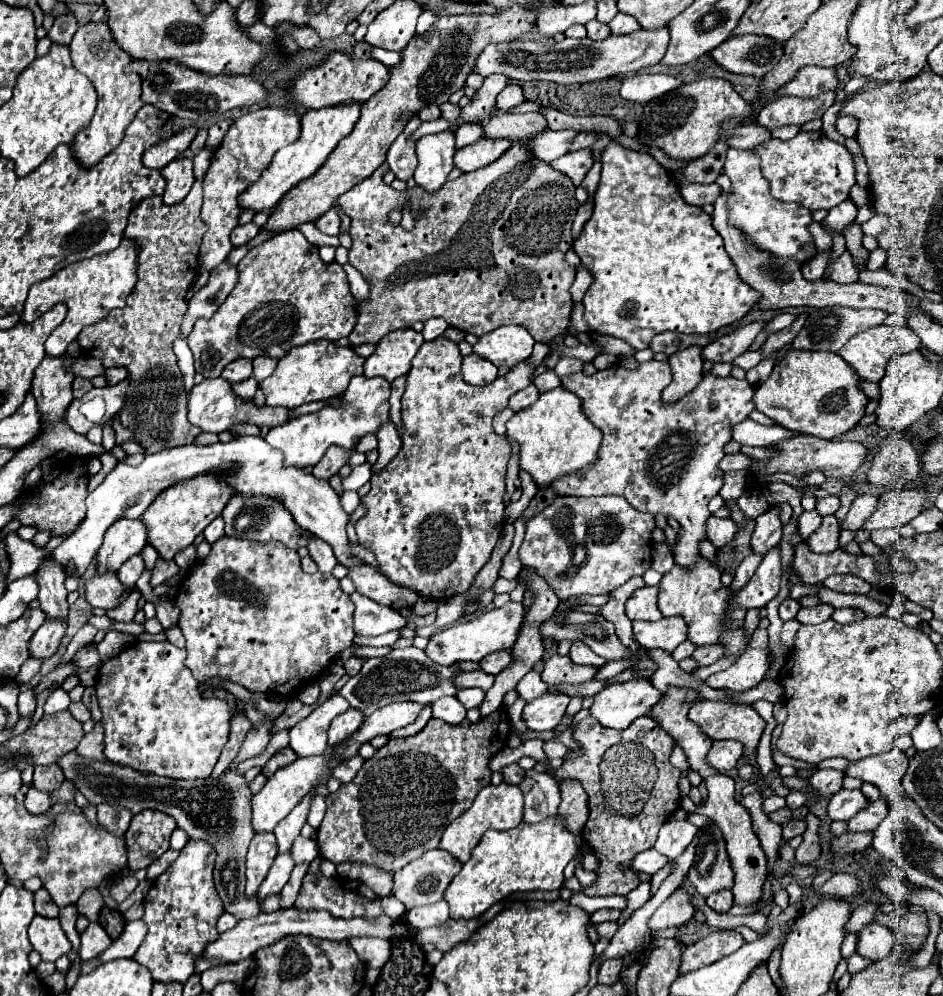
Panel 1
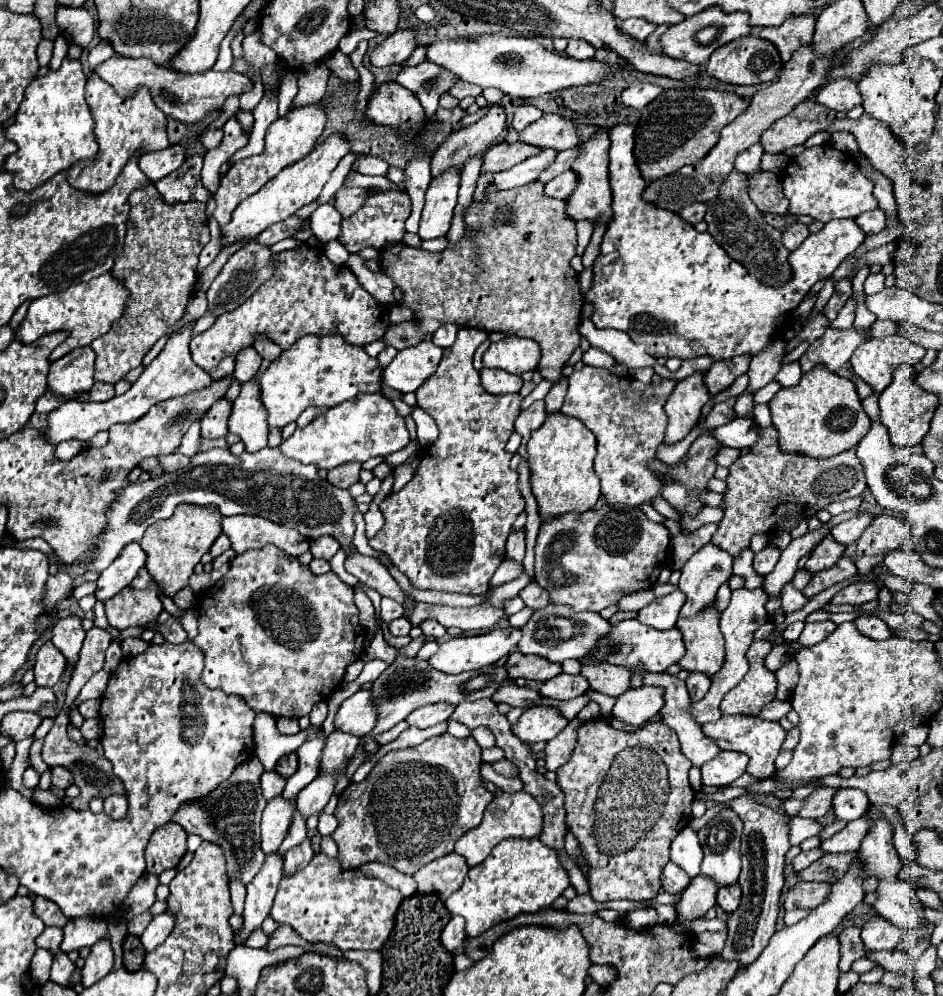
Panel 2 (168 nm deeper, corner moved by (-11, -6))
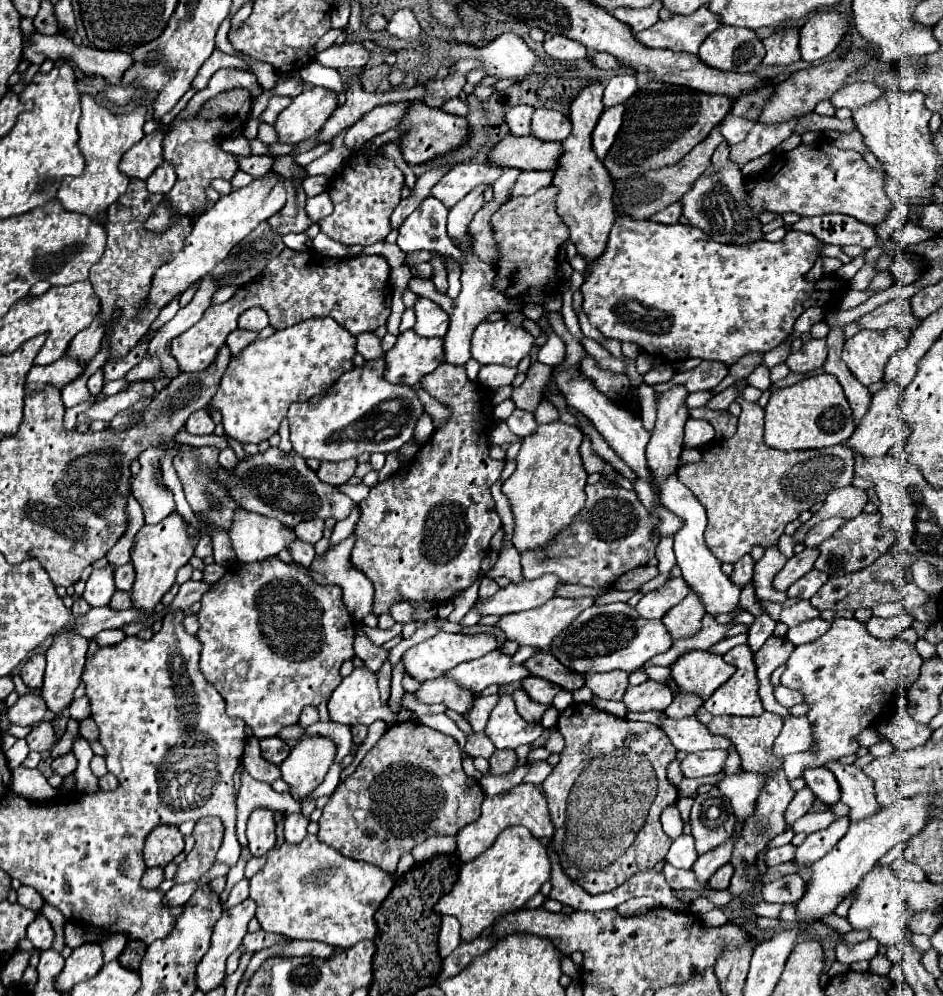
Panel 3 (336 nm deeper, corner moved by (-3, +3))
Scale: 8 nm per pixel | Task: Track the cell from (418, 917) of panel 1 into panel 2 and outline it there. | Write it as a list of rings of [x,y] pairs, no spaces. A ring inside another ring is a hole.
[[[452,916],[452,920],[446,924],[446,928],[442,930],[442,942],[448,948],[448,952],[456,952],[458,948],[462,948],[466,940],[466,932],[464,932],[464,918],[460,916]]]

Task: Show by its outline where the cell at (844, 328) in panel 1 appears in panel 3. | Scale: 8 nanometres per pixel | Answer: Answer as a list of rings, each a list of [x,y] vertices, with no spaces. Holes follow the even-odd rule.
[[[808,339],[802,349],[792,353],[786,359],[786,365],[794,373],[808,373],[816,367],[822,367],[824,361],[828,359],[828,347],[824,339]]]

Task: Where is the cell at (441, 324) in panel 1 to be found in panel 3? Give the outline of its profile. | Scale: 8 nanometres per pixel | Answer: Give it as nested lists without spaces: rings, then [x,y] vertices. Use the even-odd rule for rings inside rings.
[[[418,296],[414,303],[416,325],[414,331],[420,337],[444,337],[448,331],[448,315],[436,303],[426,297]]]

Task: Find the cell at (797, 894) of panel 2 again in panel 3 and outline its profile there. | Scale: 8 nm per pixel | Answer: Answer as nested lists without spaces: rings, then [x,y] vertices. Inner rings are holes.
[[[784,875],[778,881],[764,885],[762,895],[766,903],[798,903],[800,897],[804,897],[804,885],[806,881],[802,875]]]

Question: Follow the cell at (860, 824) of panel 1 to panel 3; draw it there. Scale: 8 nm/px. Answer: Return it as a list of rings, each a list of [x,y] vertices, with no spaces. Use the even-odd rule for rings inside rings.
[[[838,817],[830,827],[810,833],[806,841],[796,849],[796,861],[800,865],[812,865],[820,857],[824,857],[848,831],[848,817]]]

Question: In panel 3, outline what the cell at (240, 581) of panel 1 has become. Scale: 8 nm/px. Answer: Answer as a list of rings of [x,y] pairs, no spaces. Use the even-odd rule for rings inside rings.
[[[278,557],[242,563],[236,571],[228,567],[226,575],[204,593],[198,621],[202,675],[226,699],[226,713],[244,719],[258,739],[278,735],[282,727],[298,723],[298,715],[306,705],[318,707],[320,701],[328,699],[342,681],[340,665],[354,657],[354,621],[344,607],[340,587],[320,585],[312,581],[304,565],[288,565]]]

